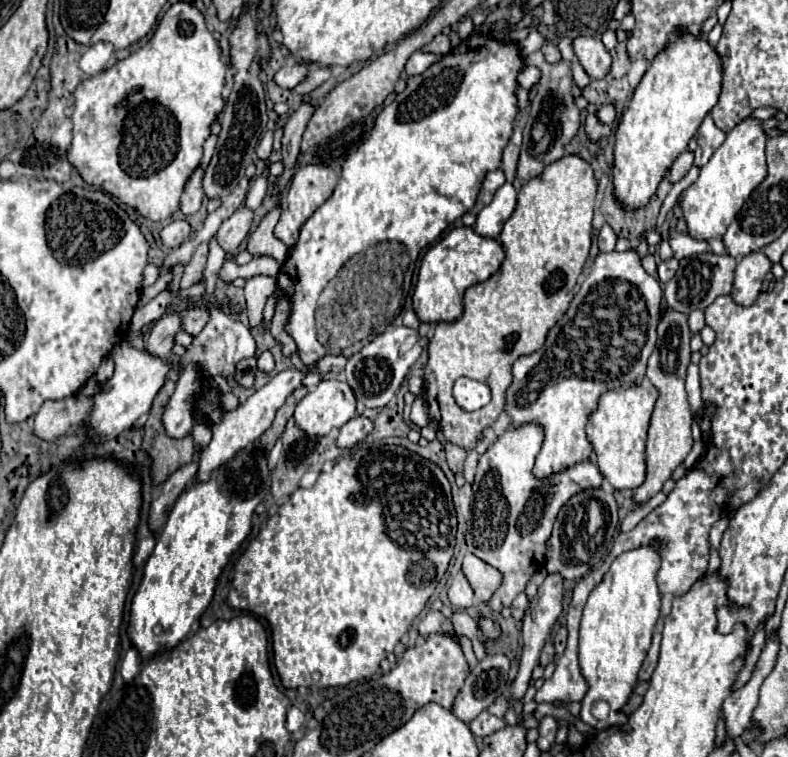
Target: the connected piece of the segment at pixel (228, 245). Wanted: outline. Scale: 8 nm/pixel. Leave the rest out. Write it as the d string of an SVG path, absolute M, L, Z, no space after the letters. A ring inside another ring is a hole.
M240 207L222 223L222 227L218 229L218 243L226 249L226 253L236 253L238 245L250 231L252 217L254 213L248 207Z

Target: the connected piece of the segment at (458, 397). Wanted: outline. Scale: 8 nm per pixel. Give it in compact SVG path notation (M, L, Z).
M460 377L452 389L454 401L464 411L476 411L490 403L490 387L486 383Z

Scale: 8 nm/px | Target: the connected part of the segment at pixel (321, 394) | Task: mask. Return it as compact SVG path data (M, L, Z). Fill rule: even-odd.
M336 379L322 381L296 405L294 413L296 425L308 435L328 435L334 427L340 429L344 423L348 423L354 417L356 417L356 397L352 395L352 387L348 387L346 381L336 381Z

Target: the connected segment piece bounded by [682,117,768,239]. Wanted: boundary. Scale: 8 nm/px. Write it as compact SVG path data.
M754 117L742 119L714 151L710 161L700 169L698 179L682 193L682 211L688 223L688 233L696 239L722 237L750 193L764 181L766 175L766 141L762 121Z

